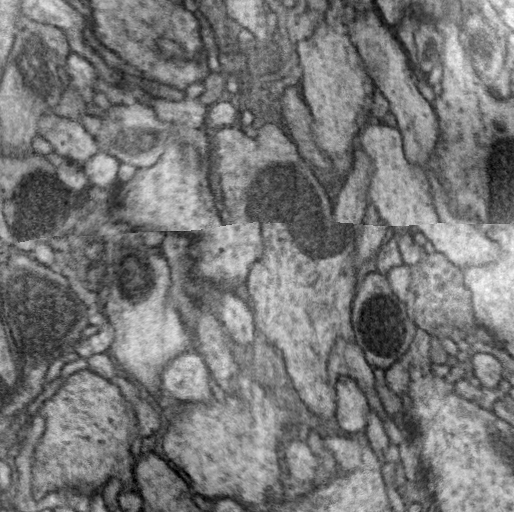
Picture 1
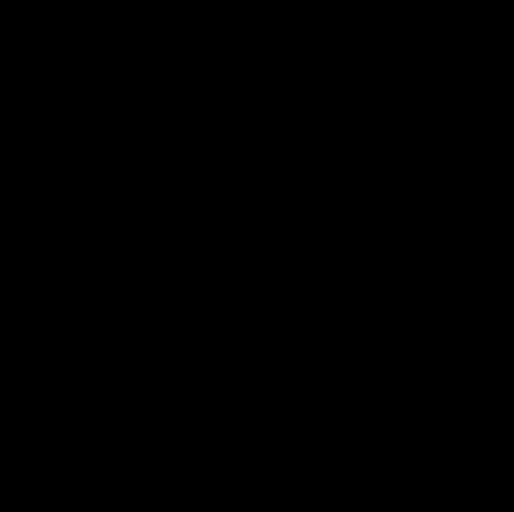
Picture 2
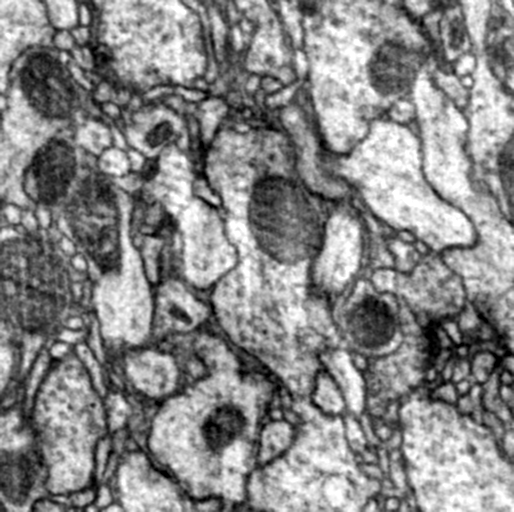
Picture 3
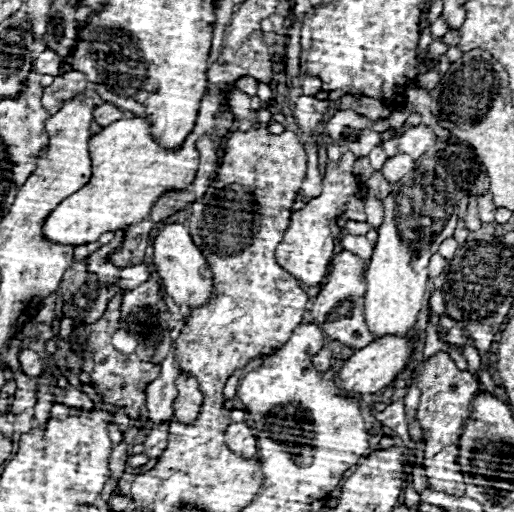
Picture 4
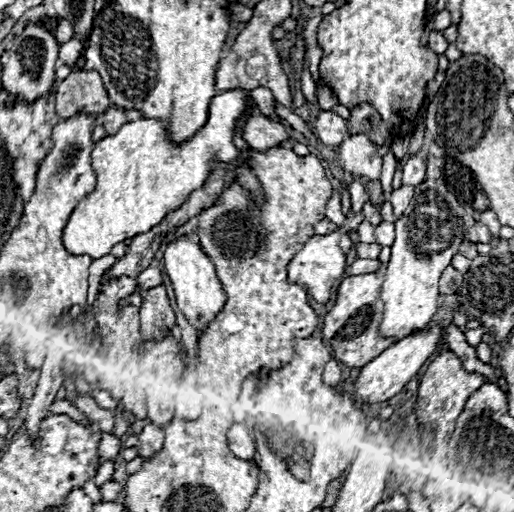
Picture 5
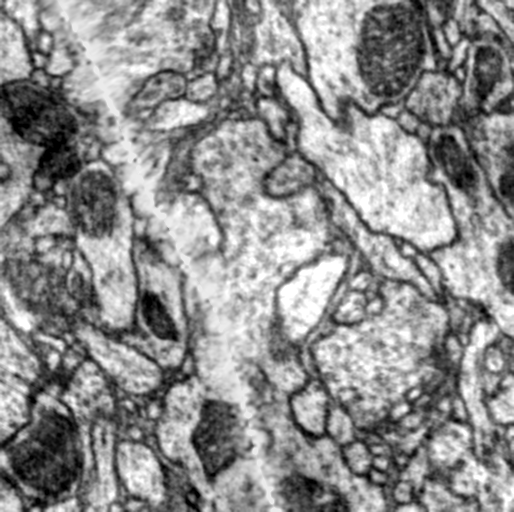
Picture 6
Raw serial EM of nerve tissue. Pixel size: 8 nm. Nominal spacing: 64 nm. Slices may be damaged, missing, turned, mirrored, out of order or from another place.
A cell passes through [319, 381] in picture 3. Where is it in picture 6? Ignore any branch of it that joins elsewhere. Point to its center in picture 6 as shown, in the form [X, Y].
[310, 406]

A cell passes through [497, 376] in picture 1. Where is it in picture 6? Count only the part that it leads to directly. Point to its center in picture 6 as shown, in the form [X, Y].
[495, 363]

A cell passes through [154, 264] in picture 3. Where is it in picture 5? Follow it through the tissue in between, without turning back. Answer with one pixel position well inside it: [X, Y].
[361, 266]

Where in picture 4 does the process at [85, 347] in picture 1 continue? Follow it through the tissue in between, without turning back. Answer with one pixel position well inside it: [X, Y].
[456, 337]

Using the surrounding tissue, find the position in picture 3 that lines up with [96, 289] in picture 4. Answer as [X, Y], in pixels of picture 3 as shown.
[417, 289]

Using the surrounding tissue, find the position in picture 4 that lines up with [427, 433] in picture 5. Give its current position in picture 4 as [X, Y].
[429, 430]

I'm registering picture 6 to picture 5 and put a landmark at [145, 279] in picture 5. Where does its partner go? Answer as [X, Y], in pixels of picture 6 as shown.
[373, 283]

